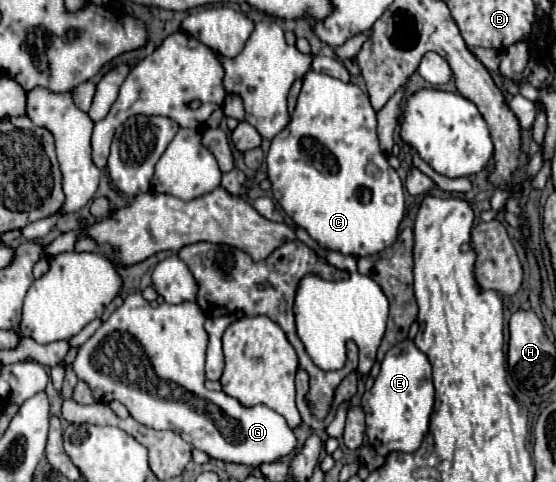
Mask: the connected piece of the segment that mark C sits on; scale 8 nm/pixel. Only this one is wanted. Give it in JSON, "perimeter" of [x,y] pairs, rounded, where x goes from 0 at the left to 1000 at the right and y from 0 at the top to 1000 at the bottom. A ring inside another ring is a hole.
{"perimeter":[[[556,147],[520,259],[487,293],[480,355],[495,413],[538,471],[592,521],[660,533],[703,512],[718,492],[718,467],[728,442],[725,380],[682,309],[674,263],[674,230],[664,201],[642,176]]]}

